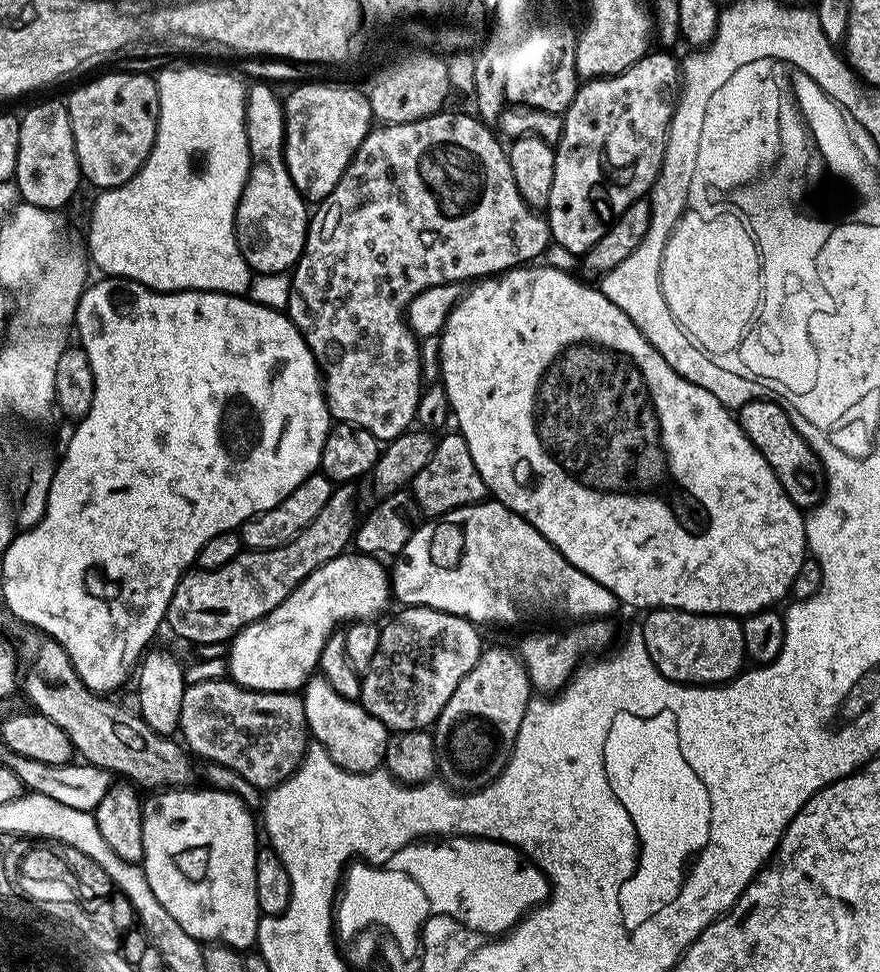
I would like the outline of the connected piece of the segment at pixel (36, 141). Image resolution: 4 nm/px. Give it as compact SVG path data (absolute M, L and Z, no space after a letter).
M63 99L44 100L33 108L28 108L20 116L18 130L18 166L14 177L14 185L20 191L19 199L35 208L45 208L51 212L64 210L64 207L76 196L76 191L82 185L78 154L74 146L74 130L70 126L68 105Z

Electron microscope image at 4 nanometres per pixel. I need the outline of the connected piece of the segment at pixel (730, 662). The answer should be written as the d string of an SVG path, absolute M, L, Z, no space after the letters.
M653 608L642 623L646 650L666 678L676 684L715 686L740 675L746 664L742 623L731 614L687 612L681 608Z

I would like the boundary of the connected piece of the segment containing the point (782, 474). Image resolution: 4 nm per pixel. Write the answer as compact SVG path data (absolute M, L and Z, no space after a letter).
M751 400L738 409L738 419L746 438L750 438L758 454L770 462L770 470L774 470L778 482L782 482L782 490L786 490L786 494L800 509L815 508L824 499L824 467L806 438L798 434L794 422L790 422L782 406L774 400Z

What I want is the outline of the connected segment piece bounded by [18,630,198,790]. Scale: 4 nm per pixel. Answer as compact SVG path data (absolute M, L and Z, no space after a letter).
M24 630L20 636L18 664L22 669L22 692L24 688L25 698L32 703L29 705L40 715L50 718L54 726L58 726L68 735L75 755L83 763L98 766L109 774L116 775L117 772L120 775L117 777L141 789L148 788L147 790L187 788L195 781L192 780L195 776L197 779L198 768L192 765L193 757L189 755L185 745L179 739L159 736L154 730L150 730L150 726L146 726L146 722L135 711L127 712L122 705L115 704L112 698L105 698L101 693L91 692L74 670L66 650L57 640L35 630Z

